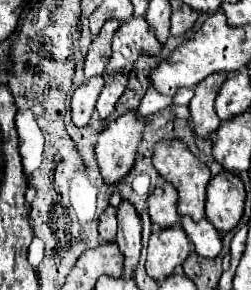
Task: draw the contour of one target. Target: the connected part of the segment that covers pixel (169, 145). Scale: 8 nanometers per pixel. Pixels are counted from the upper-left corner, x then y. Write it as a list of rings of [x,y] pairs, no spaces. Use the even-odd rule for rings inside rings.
[[[161,140],[155,144],[155,152],[153,152],[153,166],[157,168],[157,172],[171,182],[177,192],[179,192],[179,200],[177,200],[177,210],[179,214],[187,214],[193,220],[201,220],[205,216],[205,188],[209,184],[211,172],[209,166],[205,162],[201,162],[181,140]]]

